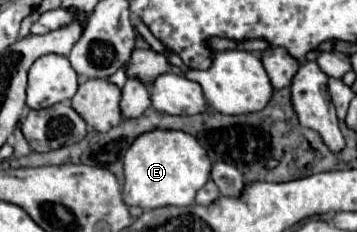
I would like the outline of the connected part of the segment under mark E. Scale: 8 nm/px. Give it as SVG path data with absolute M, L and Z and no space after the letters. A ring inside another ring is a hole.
M162 131L144 133L128 149L124 157L124 191L126 205L138 205L142 209L156 209L164 205L192 205L198 189L210 179L212 161L204 147L188 133Z

